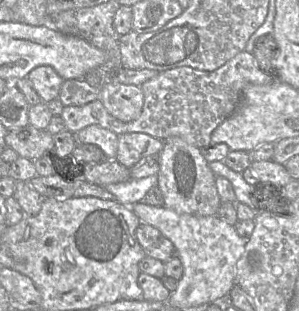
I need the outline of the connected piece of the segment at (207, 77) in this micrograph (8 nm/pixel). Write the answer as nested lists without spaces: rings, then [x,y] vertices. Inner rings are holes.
[[[244,50],[214,71],[204,71],[182,66],[159,72],[140,86],[144,94],[143,109],[140,117],[132,122],[122,122],[114,118],[99,99],[82,106],[64,106],[60,116],[64,121],[65,129],[74,134],[89,125],[98,125],[117,135],[145,133],[160,140],[179,137],[188,144],[203,149],[211,145],[212,132],[237,109],[245,87],[265,85],[272,82],[273,79],[273,74],[268,74],[261,70],[254,56]]]

